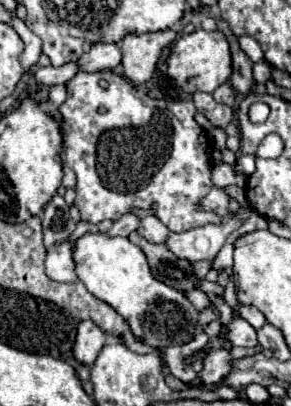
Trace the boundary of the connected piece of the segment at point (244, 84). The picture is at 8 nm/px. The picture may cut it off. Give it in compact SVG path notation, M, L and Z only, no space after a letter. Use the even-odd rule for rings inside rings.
M217 18L217 30L223 32L229 40L229 46L231 46L231 58L233 58L233 72L231 72L231 86L235 88L235 92L241 92L241 94L247 94L253 84L255 84L255 78L251 74L251 68L253 68L253 62L249 60L249 56L241 50L239 42L237 42L237 36L229 30L227 22Z

